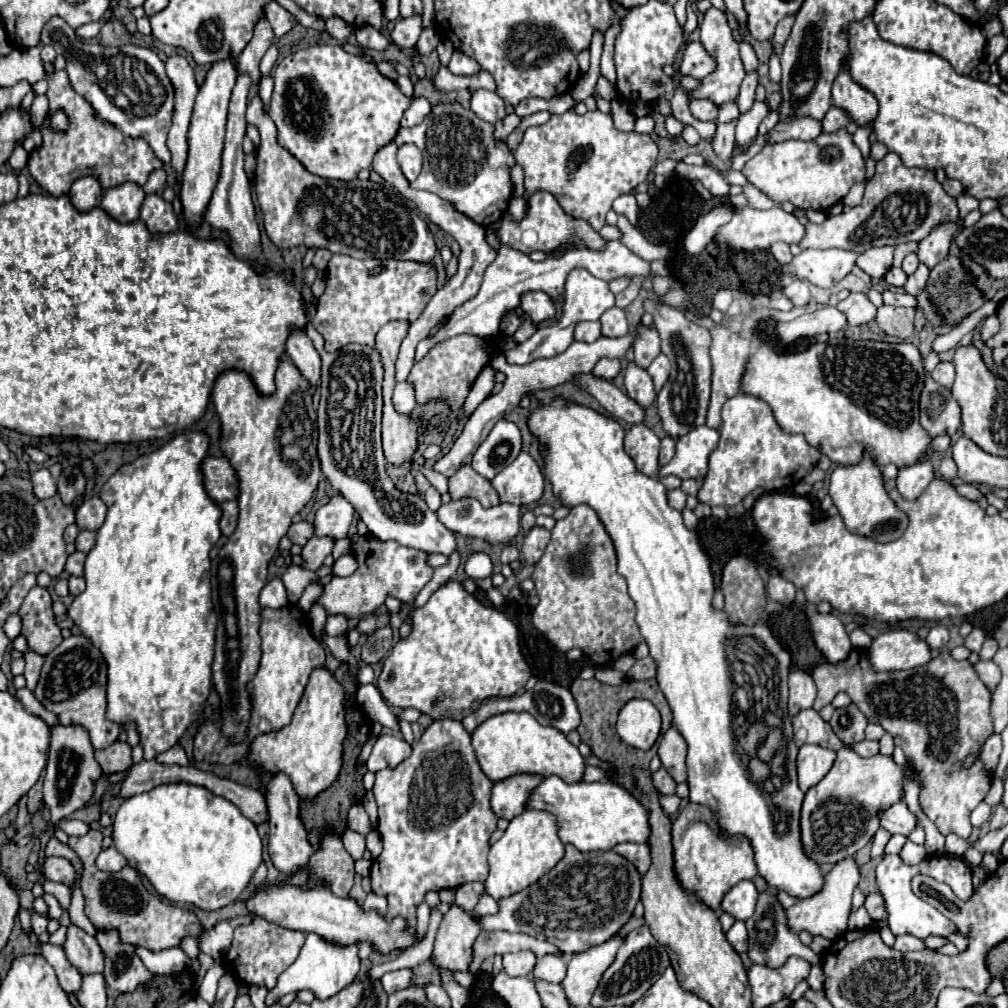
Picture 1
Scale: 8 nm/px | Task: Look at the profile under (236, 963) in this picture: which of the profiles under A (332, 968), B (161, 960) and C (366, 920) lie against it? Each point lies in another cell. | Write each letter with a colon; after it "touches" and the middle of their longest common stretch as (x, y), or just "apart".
A: touches (290, 965)
B: apart
C: touches (279, 924)

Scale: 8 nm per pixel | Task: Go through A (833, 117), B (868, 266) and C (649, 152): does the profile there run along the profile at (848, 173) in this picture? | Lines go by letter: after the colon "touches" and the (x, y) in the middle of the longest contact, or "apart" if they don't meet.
A: touches (835, 130)
B: apart
C: apart

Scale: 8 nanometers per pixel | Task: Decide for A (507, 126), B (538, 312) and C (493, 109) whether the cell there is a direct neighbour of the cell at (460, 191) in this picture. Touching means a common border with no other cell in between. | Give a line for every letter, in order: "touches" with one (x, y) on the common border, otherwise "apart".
A: touches (495, 136)
B: apart
C: touches (480, 117)

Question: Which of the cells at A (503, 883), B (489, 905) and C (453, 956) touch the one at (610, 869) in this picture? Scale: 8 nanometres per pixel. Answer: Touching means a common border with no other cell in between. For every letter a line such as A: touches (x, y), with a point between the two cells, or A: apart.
A: touches (539, 878)
B: touches (492, 914)
C: touches (480, 922)

